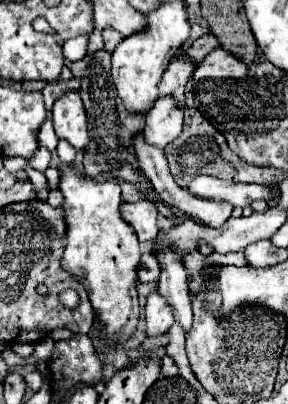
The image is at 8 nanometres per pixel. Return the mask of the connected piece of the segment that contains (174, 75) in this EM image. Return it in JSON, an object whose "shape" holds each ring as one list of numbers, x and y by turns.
{"shape":[[175,57,159,81,159,97,171,95,179,107,185,107,185,85,195,71,195,63,185,57]]}

